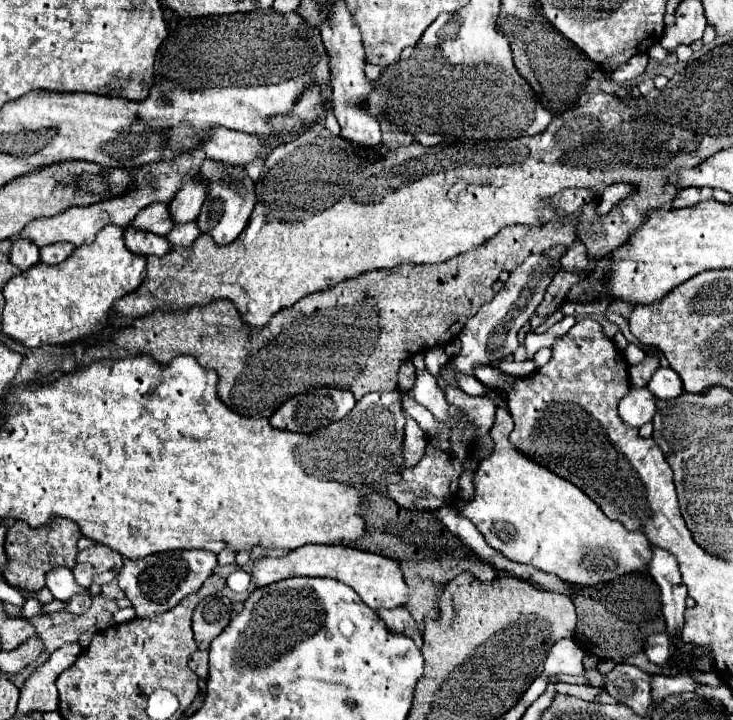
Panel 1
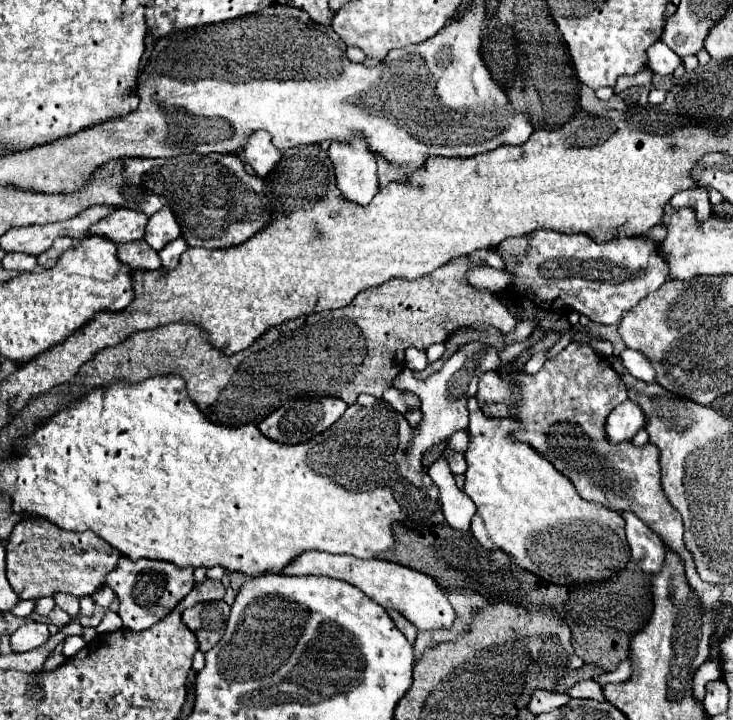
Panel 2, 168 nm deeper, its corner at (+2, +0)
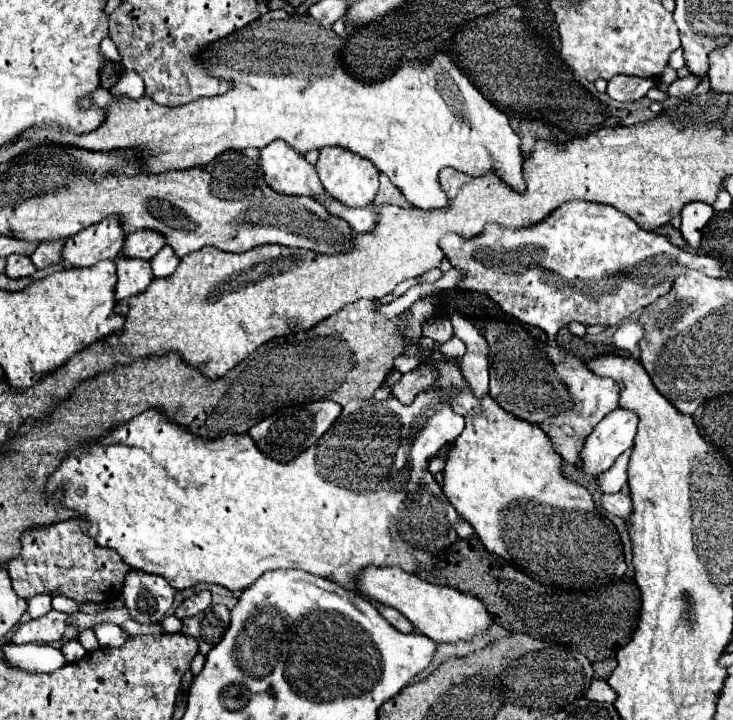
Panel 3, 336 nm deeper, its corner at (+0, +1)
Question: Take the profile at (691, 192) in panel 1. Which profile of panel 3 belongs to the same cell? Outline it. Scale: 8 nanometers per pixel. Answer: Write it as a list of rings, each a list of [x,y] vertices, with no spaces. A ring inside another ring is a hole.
[[[691,202],[684,206],[684,210],[681,212],[680,232],[684,236],[684,240],[696,248],[700,246],[700,240],[702,240],[702,228],[706,226],[706,222],[709,222],[714,213],[714,209],[711,205],[704,202]]]

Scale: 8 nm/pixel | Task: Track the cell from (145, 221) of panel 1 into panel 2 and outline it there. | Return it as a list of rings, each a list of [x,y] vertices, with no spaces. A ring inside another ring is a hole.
[[[118,209],[108,219],[96,223],[90,229],[90,235],[102,235],[114,243],[128,243],[144,237],[148,215],[134,209]]]

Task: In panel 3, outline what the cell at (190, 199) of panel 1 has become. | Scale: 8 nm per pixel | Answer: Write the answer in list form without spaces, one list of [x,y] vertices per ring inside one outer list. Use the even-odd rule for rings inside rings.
[[[152,230],[136,232],[124,240],[124,246],[118,256],[150,260],[162,246],[164,246],[164,238],[160,238],[160,234],[152,234]]]

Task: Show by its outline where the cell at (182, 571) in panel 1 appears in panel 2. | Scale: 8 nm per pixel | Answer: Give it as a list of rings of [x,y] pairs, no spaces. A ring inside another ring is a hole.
[[[120,557],[114,571],[110,571],[104,579],[120,599],[120,619],[124,627],[130,631],[144,631],[160,621],[168,611],[176,607],[180,599],[184,599],[194,587],[194,567],[178,567],[168,561],[154,561],[154,559],[138,559],[136,563],[128,557]]]

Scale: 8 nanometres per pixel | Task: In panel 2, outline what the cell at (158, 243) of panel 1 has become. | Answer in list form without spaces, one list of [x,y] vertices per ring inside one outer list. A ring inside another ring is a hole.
[[[138,239],[134,243],[118,243],[118,259],[130,265],[132,271],[160,267],[160,253],[150,249],[144,239]]]

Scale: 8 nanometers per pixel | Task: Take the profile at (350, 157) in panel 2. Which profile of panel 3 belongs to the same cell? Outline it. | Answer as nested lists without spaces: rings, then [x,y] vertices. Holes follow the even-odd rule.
[[[326,146],[320,150],[320,156],[316,160],[316,172],[320,176],[324,192],[348,208],[370,206],[374,202],[374,196],[378,194],[378,168],[370,160],[364,160],[358,154],[340,146]]]

